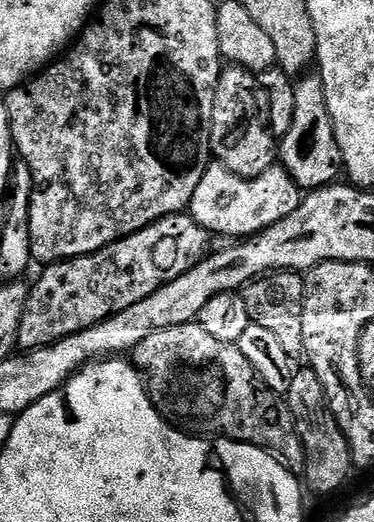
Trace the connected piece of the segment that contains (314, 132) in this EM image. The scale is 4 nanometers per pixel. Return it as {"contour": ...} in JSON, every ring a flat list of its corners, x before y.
{"contour":[[305,73,294,85,294,120,290,123,290,132,279,139,278,162,304,192,333,185,339,179,336,177,341,177,340,149,330,120,330,108,326,108,326,92,319,73]]}

